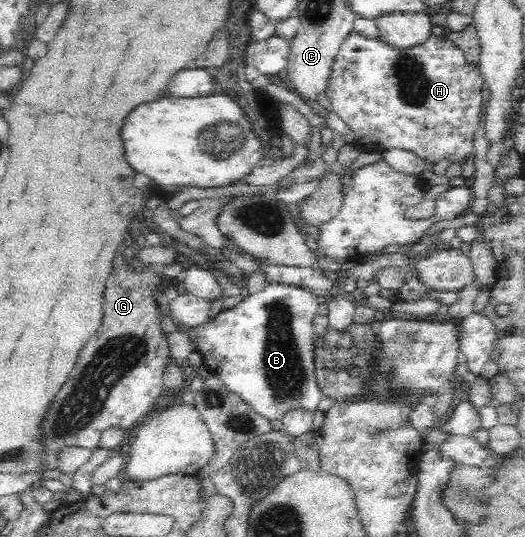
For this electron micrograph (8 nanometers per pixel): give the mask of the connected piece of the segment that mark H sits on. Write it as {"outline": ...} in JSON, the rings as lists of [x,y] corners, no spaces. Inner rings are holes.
{"outline":[[[353,29],[340,44],[328,74],[325,94],[329,97],[329,109],[355,132],[355,144],[360,152],[382,153],[391,148],[401,148],[415,152],[419,158],[429,163],[439,160],[460,162],[474,154],[474,136],[480,124],[483,104],[484,78],[479,67],[467,61],[463,49],[446,35],[429,35],[421,44],[407,48],[397,48],[383,39],[365,38]]]}

